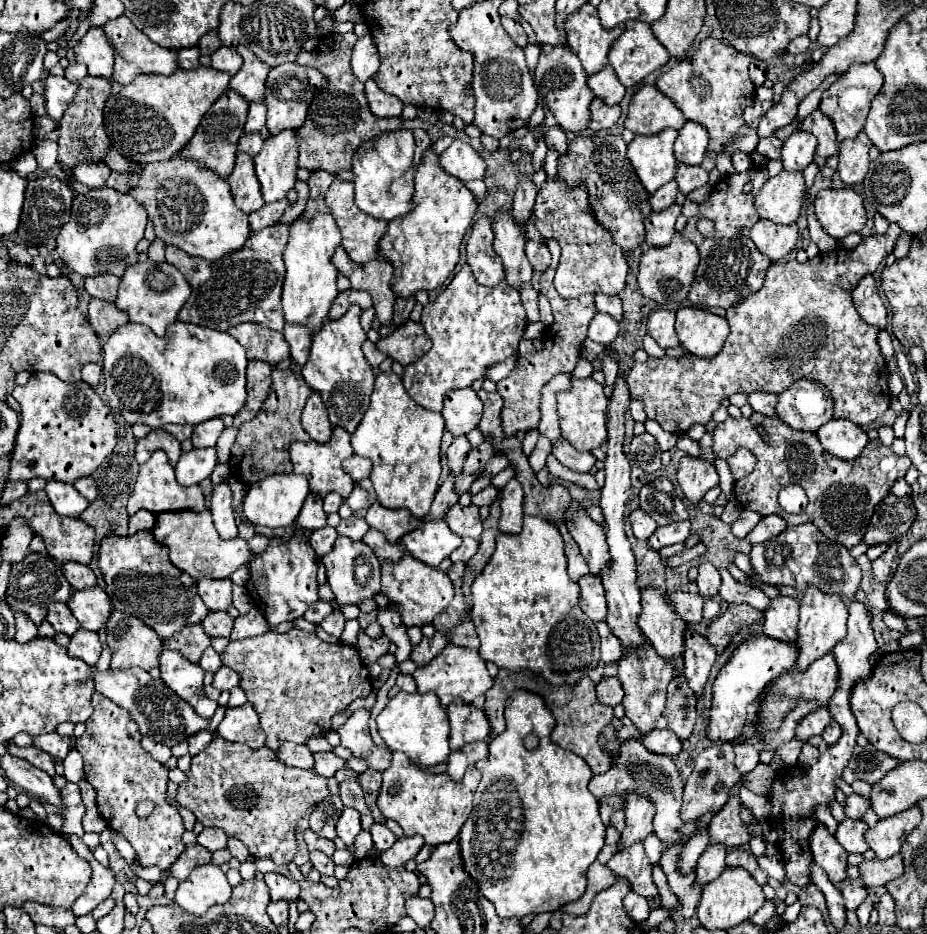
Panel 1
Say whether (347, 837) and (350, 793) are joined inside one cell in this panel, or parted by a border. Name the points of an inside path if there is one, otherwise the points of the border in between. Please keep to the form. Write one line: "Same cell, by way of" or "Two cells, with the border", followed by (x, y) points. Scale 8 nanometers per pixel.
Two cells, with the border (345, 808), (356, 808), (360, 812), (362, 830)

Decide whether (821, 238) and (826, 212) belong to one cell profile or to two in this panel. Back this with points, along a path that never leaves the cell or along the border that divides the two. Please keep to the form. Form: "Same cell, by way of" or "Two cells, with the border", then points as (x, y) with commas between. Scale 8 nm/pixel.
Two cells, with the border (813, 203), (814, 213), (824, 231), (834, 237), (834, 239), (839, 240)

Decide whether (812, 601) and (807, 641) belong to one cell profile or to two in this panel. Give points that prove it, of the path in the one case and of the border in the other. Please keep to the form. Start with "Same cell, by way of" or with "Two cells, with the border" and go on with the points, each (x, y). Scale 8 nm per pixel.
Same cell, by way of (815, 618)

